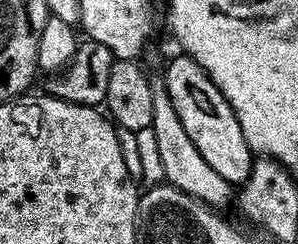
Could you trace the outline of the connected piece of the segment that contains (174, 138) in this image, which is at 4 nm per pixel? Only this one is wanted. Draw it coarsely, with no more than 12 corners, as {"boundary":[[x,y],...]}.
{"boundary":[[150,77],[152,123],[165,184],[211,209],[235,186],[196,151],[165,80]]}

